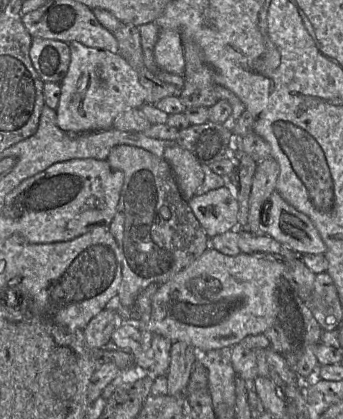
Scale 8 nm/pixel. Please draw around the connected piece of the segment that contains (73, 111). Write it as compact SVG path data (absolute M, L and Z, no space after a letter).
M72 41L68 71L60 83L61 93L56 111L58 127L68 134L83 134L107 130L113 127L116 117L130 109L140 109L146 103L146 90L139 81L138 72L118 52L92 48L78 41Z

